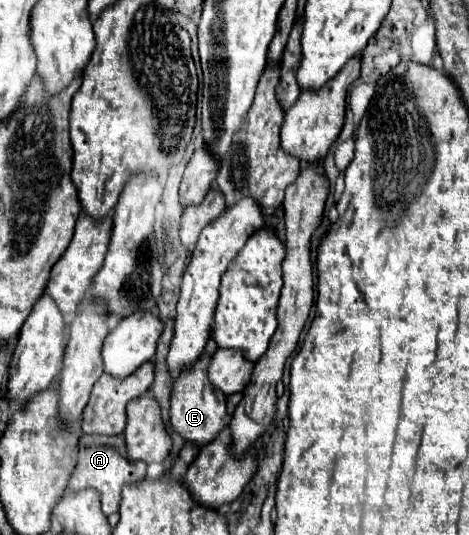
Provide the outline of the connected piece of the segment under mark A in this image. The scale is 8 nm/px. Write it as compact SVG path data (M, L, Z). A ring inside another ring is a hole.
M82 434L80 442L78 442L78 464L68 482L68 492L80 492L86 488L98 490L100 500L102 500L102 512L106 516L110 516L110 514L116 514L120 508L122 488L130 486L130 484L138 484L144 478L146 478L146 464L130 462L126 458L126 444L120 436L108 438L108 436Z

